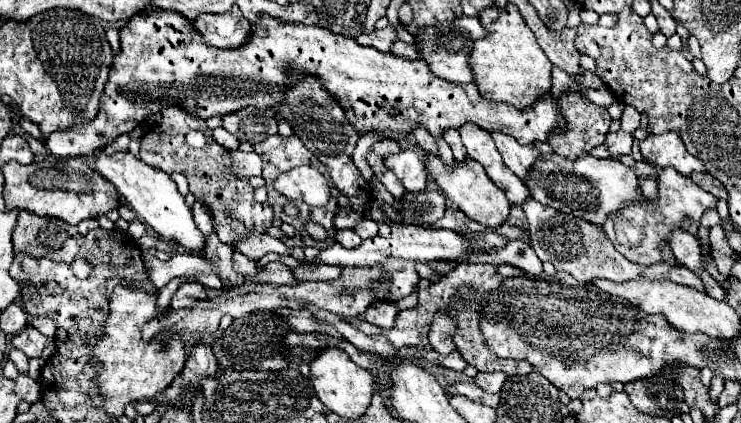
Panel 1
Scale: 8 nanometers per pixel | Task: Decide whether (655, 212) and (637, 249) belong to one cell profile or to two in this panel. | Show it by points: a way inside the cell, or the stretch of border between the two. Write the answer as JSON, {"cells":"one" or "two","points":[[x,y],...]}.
{"cells":"one","points":[[644,249]]}

